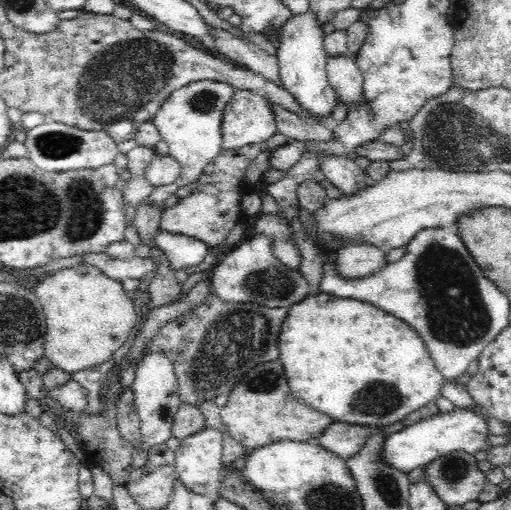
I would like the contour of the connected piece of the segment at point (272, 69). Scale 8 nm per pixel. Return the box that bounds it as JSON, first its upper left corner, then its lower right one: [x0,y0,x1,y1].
[209,28,284,88]

